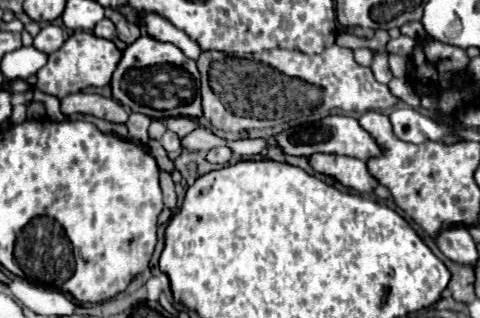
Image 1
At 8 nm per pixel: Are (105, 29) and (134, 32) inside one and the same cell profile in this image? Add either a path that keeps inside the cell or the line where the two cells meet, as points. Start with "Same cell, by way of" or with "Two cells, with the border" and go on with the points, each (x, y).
Two cells, with the border (108, 16), (110, 18), (110, 21), (112, 21), (112, 23), (114, 24), (116, 37)

